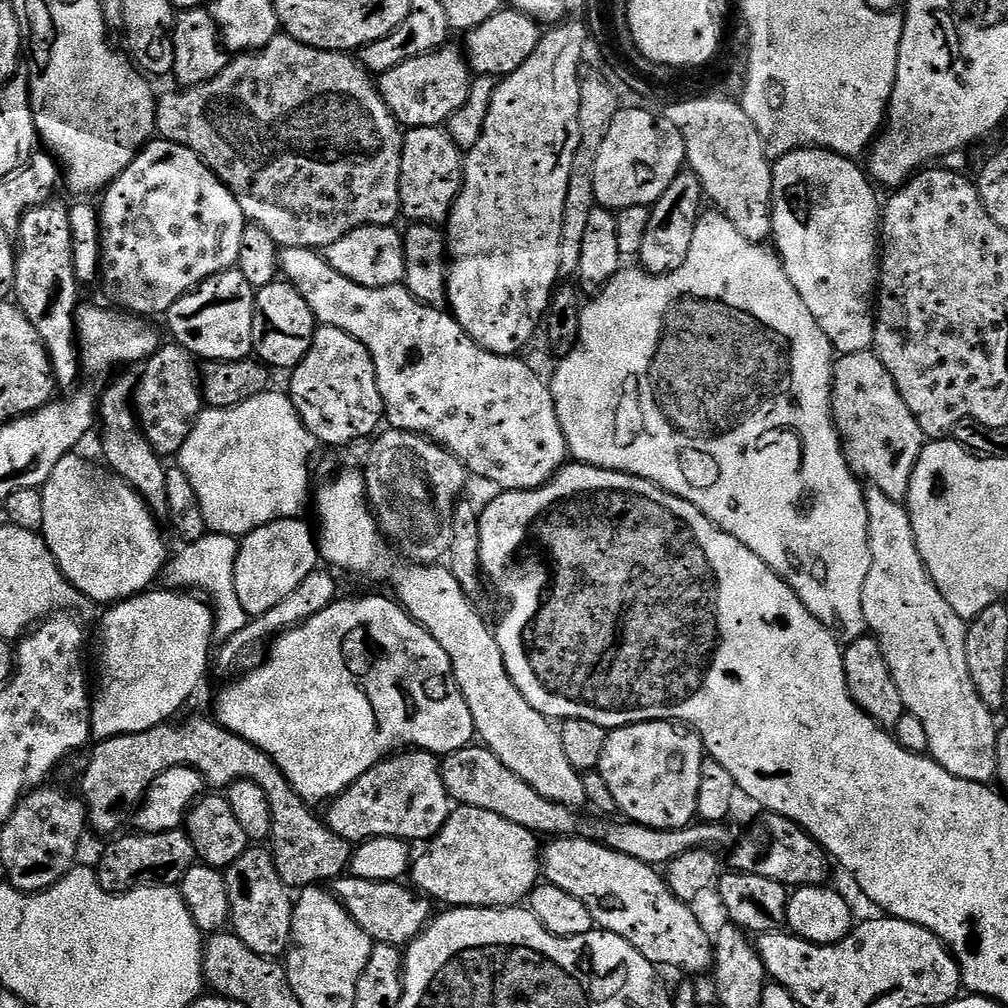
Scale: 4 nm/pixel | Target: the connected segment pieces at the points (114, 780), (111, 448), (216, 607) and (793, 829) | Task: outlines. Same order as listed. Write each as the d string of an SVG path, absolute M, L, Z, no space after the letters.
M192 716L181 724L176 723L159 724L150 730L122 734L101 740L95 745L97 748L84 768L84 777L78 789L88 810L91 831L101 832L104 838L119 833L123 829L120 827L124 819L129 819L130 813L163 771L171 767L190 767L200 772L205 785L212 787L213 784L216 790L227 789L235 780L258 782L258 786L266 790L272 815L270 851L280 881L287 884L289 889L320 886L349 871L353 845L334 834L334 830L330 830L321 817L319 820L312 813L315 811L296 793L294 786L290 786L270 754L246 742L246 738L226 730L212 718L207 720L204 716Z
M124 376L121 380L113 379L108 389L98 396L98 416L104 420L104 433L100 436L100 444L104 447L103 463L116 475L121 476L135 490L157 517L167 517L166 506L166 474L168 468L165 461L152 449L134 411L134 393L138 383L137 377Z
M207 531L202 538L187 541L183 547L177 556L175 553L165 563L162 580L172 590L199 590L203 593L212 609L212 616L216 619L212 639L216 642L226 641L246 627L250 619L246 610L242 610L238 590L234 590L234 566L238 562L240 549L237 537Z
M765 811L748 828L744 837L731 845L731 867L738 872L753 872L795 890L804 885L827 885L830 857L801 824L776 812Z

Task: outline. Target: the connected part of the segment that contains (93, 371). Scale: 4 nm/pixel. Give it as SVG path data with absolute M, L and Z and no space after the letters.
M81 303L76 309L76 339L80 349L80 367L85 377L111 377L112 368L120 368L123 364L139 365L160 349L162 337L156 333L152 322L123 310L108 308Z

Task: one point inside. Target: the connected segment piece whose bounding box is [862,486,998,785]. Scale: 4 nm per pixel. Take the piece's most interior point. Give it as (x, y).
(923, 639)

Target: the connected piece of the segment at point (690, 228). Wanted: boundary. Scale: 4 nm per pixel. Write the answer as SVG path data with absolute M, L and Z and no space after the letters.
M681 170L670 182L668 189L651 205L646 234L642 238L642 246L638 253L639 267L644 271L661 276L670 274L686 262L686 254L690 254L690 242L694 242L696 221L702 215L700 203L705 203L704 188L700 179L690 170Z

